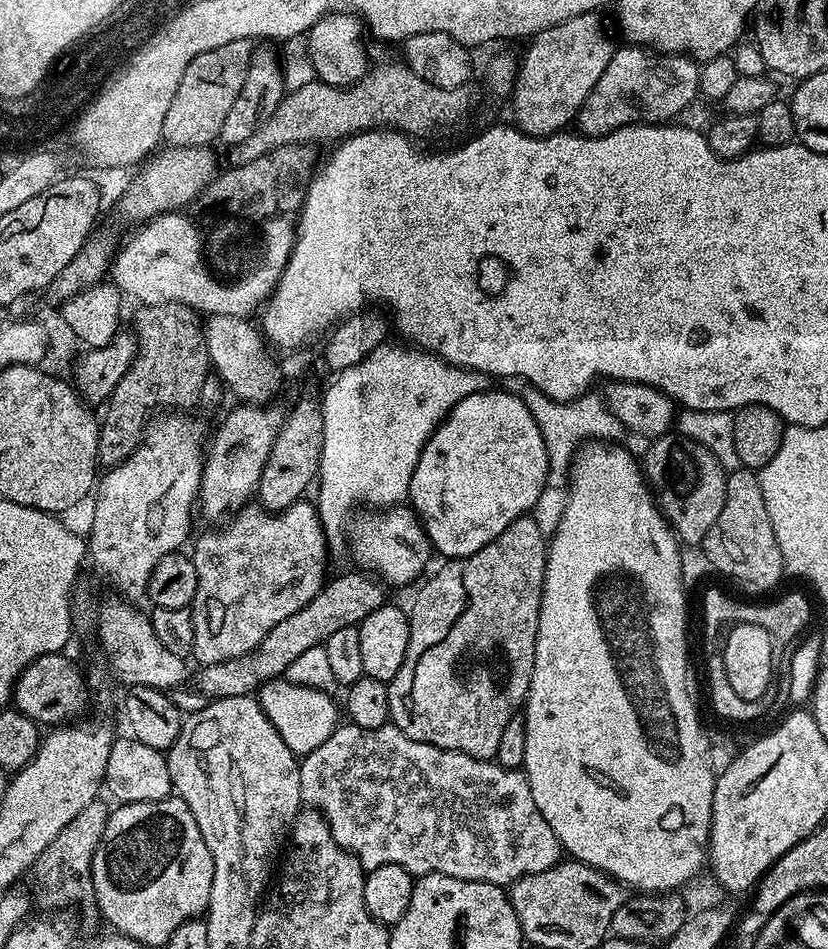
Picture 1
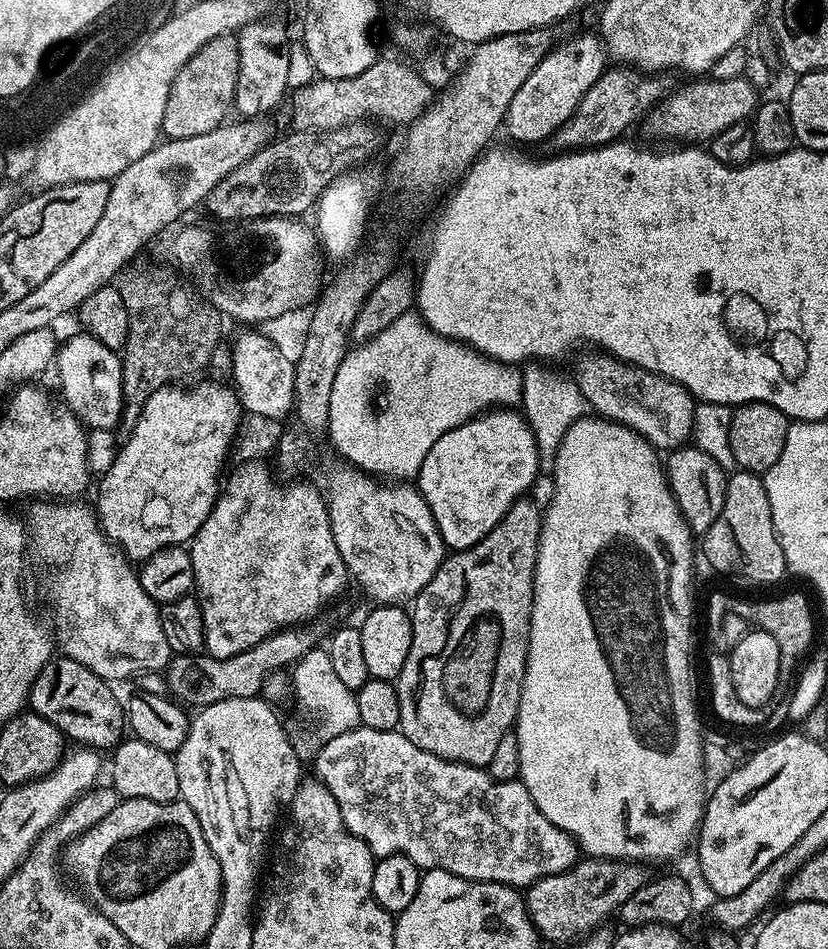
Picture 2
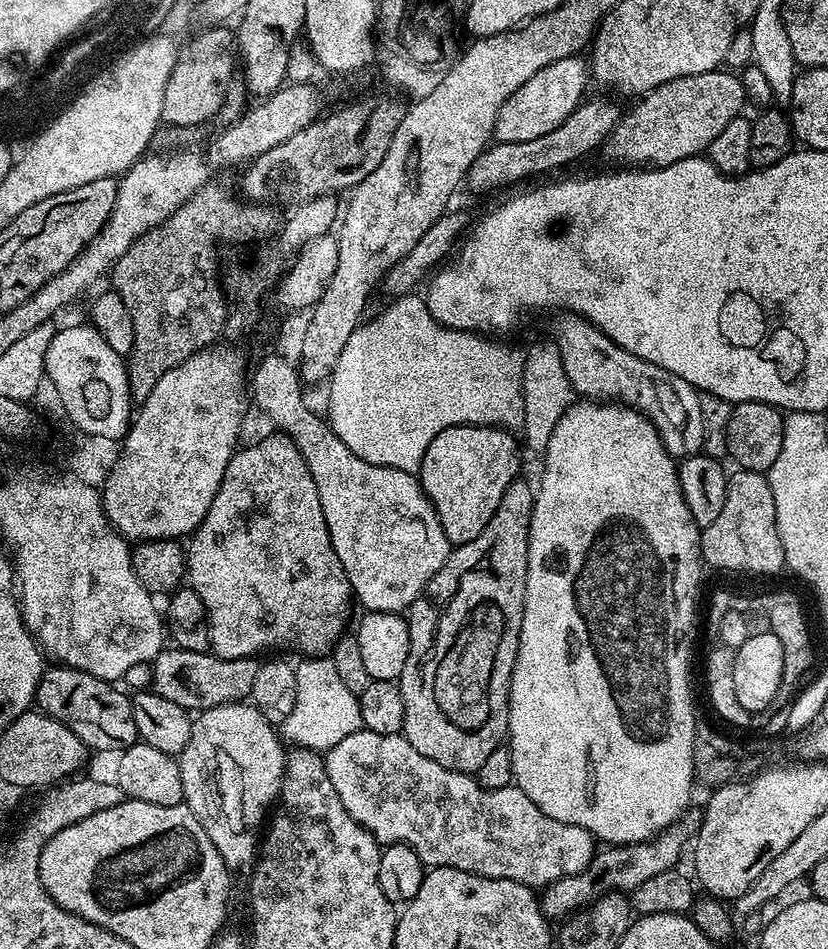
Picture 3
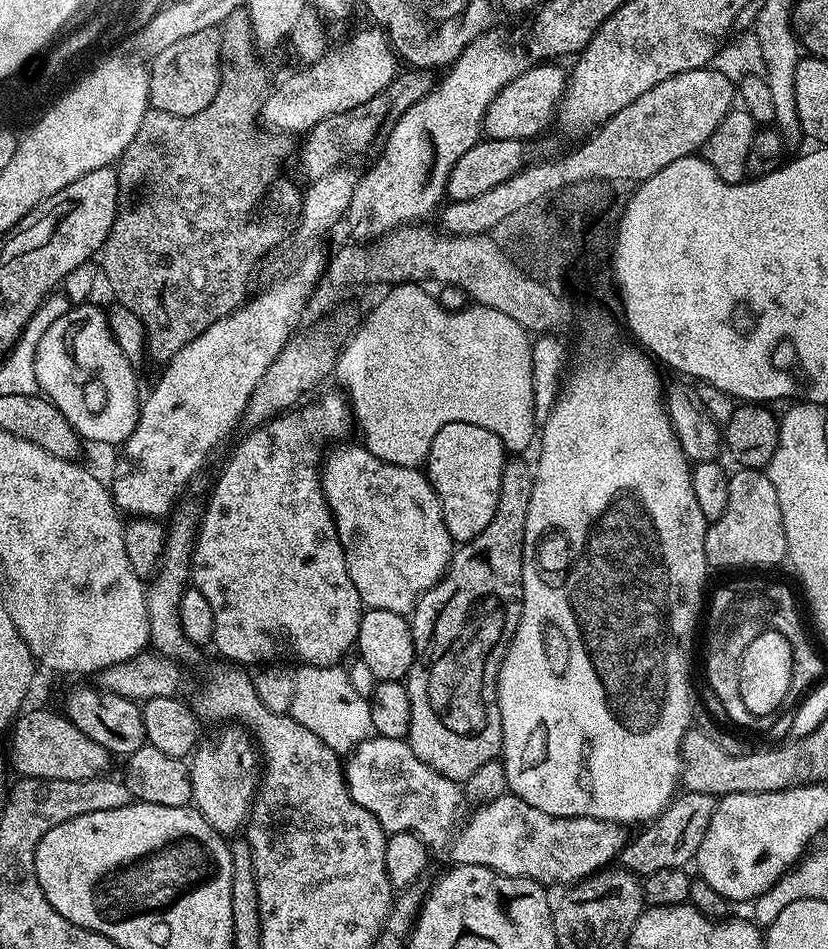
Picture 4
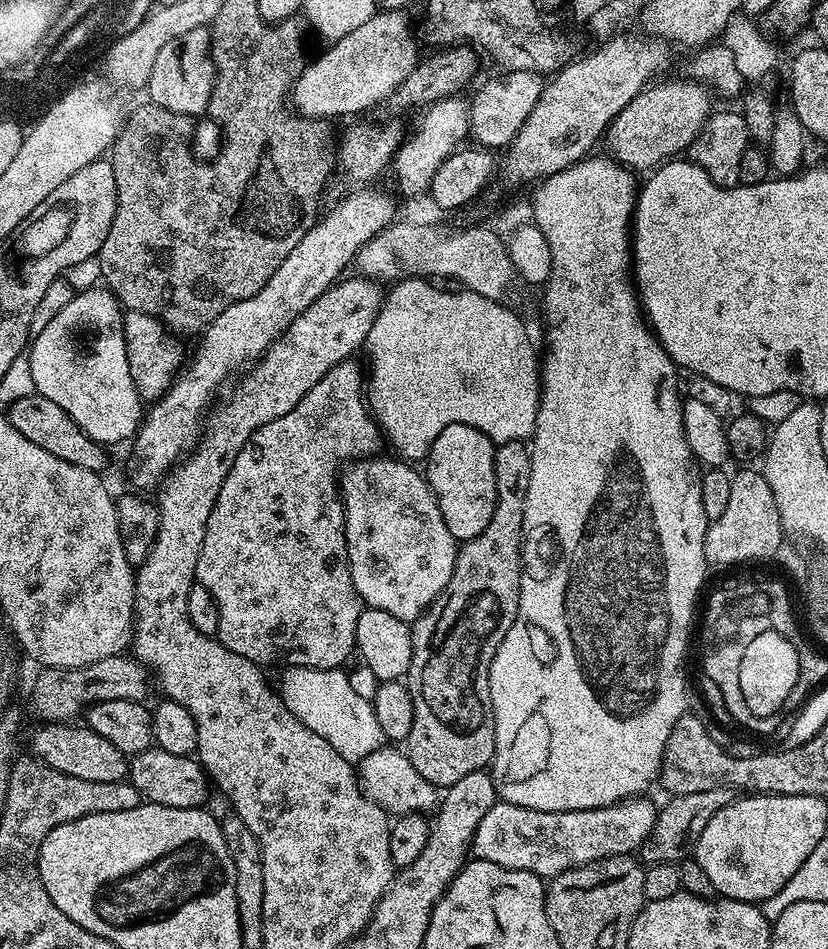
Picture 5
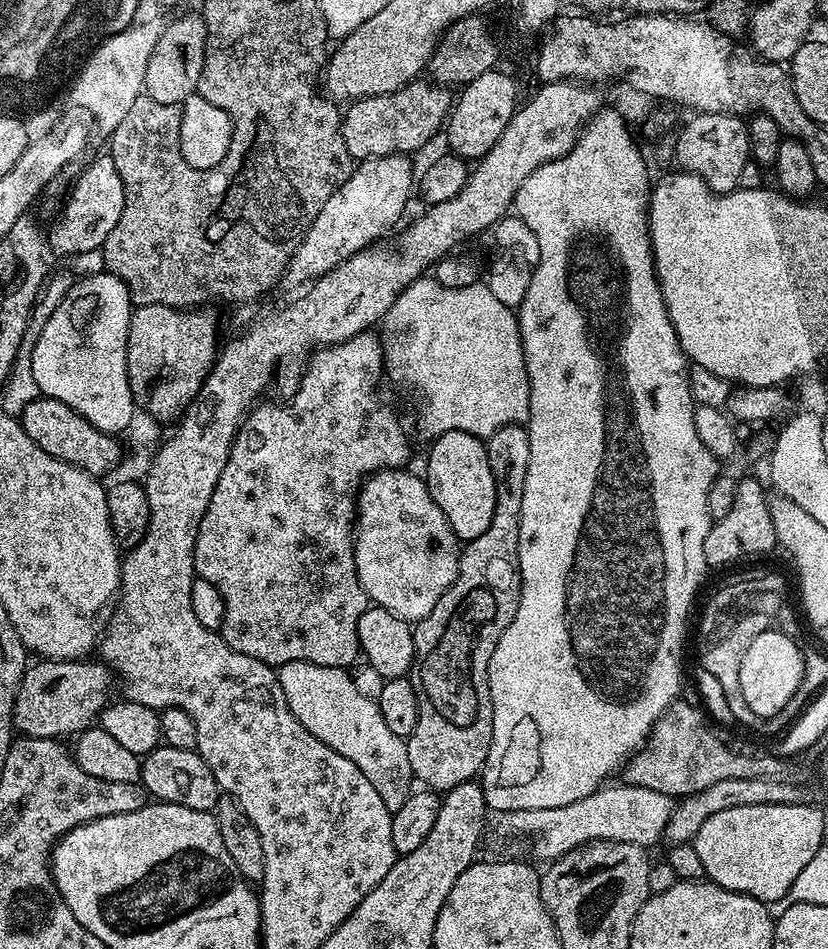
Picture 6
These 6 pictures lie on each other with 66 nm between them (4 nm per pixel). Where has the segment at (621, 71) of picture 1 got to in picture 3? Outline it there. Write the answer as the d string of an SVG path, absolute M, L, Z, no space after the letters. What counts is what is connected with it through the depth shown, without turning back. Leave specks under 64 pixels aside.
M600 96L597 100L585 99L558 126L558 130L550 130L550 134L542 134L542 138L530 138L530 142L496 142L484 149L484 153L472 163L466 177L467 187L472 187L476 192L488 192L491 188L498 188L502 184L514 180L528 180L531 176L540 176L543 172L552 172L555 168L564 168L583 156L588 156L592 151L603 145L604 139L614 130L622 115L619 108L612 100Z

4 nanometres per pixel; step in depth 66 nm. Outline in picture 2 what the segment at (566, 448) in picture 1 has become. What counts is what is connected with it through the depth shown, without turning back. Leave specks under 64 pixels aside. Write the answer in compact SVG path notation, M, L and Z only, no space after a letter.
M532 362L521 371L523 392L520 395L520 410L534 434L540 469L544 472L551 471L556 461L558 446L567 430L575 421L583 419L590 408L573 379L566 380L546 368L549 367Z

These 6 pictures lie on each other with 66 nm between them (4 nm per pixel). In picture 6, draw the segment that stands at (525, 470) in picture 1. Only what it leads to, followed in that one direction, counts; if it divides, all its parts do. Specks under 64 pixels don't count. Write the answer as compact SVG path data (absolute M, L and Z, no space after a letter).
M450 430L435 437L431 444L426 483L434 502L438 502L438 510L446 514L446 522L450 522L457 540L467 542L478 538L478 534L486 534L486 530L490 530L496 505L494 474L490 474L487 443L474 434Z

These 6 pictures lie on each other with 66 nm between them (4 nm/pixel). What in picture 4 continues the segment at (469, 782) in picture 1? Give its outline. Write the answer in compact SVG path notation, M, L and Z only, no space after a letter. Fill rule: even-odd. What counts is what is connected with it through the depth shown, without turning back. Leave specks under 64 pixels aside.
M371 735L363 740L359 746L347 753L344 764L344 780L350 790L350 798L362 806L362 810L370 810L374 818L384 828L384 831L391 834L394 832L413 832L422 842L428 845L429 849L444 848L448 844L448 839L452 836L452 831L456 828L456 823L460 820L460 807L466 804L466 797L461 785L455 780L446 778L438 774L430 766L422 762L414 754L407 739L395 740L394 738L382 738L378 735ZM511 794L479 805L475 811L448 848L451 863L486 866L498 874L530 878L545 886L572 886L592 877L611 865L630 839L621 825L609 820L546 814Z

